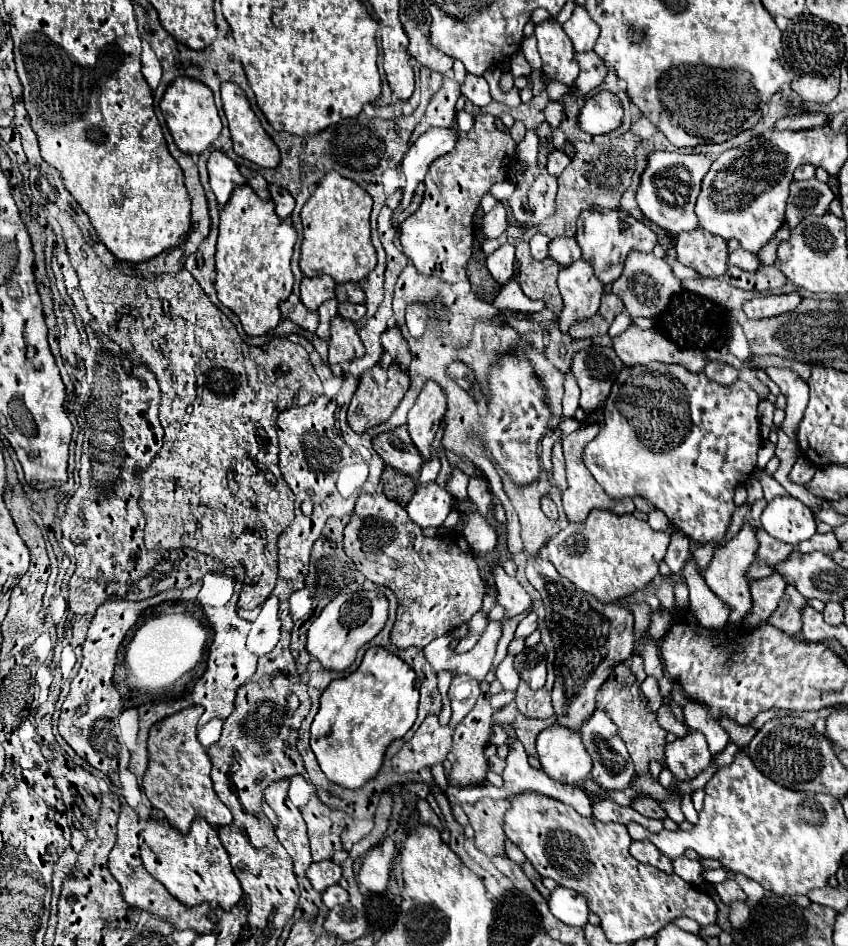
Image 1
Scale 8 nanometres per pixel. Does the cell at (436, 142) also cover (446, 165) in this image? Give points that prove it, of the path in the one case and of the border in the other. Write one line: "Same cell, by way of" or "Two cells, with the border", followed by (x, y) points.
Two cells, with the border (422, 186), (431, 162), (454, 150), (457, 142), (463, 136), (469, 136), (470, 131), (473, 130), (475, 117)

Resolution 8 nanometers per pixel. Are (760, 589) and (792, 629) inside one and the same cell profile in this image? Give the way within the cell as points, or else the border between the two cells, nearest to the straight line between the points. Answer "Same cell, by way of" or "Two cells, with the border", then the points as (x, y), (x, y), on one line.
Two cells, with the border (767, 623), (769, 616), (771, 616), (771, 614), (773, 614), (773, 612), (777, 609), (780, 599), (784, 596), (786, 585)

